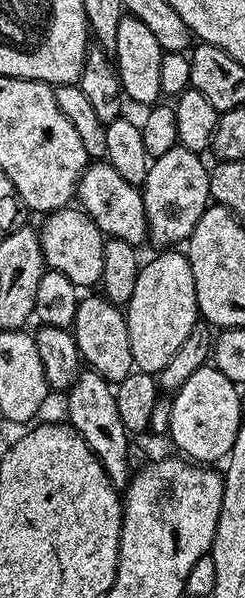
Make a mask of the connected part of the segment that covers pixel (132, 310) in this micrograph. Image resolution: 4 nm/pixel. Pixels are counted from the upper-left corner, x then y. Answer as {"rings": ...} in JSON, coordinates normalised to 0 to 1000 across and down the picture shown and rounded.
{"rings":[[[665,418],[653,428],[633,428],[616,436],[588,440],[559,458],[555,478],[539,497],[510,510],[518,528],[518,550],[527,552],[527,579],[543,585],[551,615],[571,622],[641,625],[722,592],[739,572],[771,565],[771,552],[816,540],[820,530],[804,512],[804,492],[788,472],[788,452],[771,445],[759,426],[731,418]]]}

